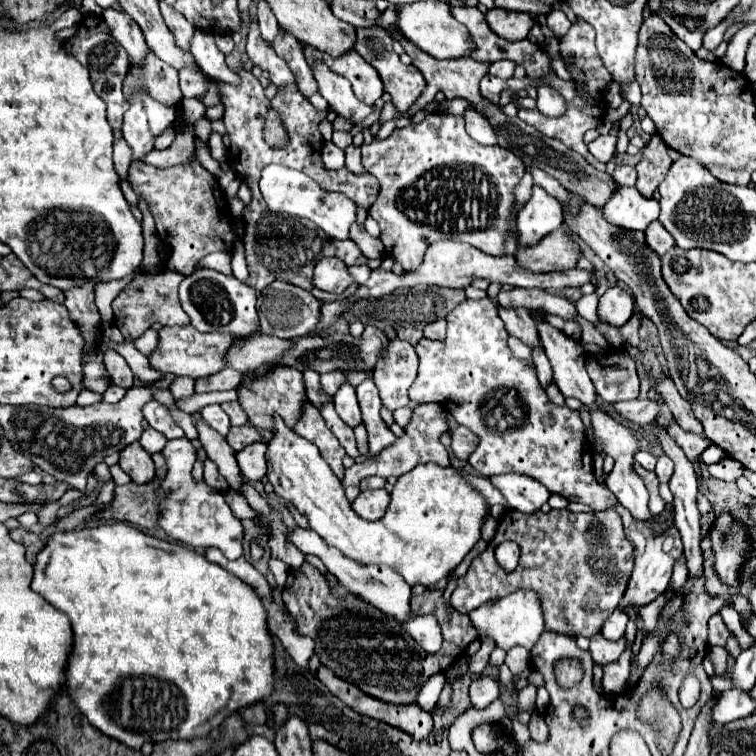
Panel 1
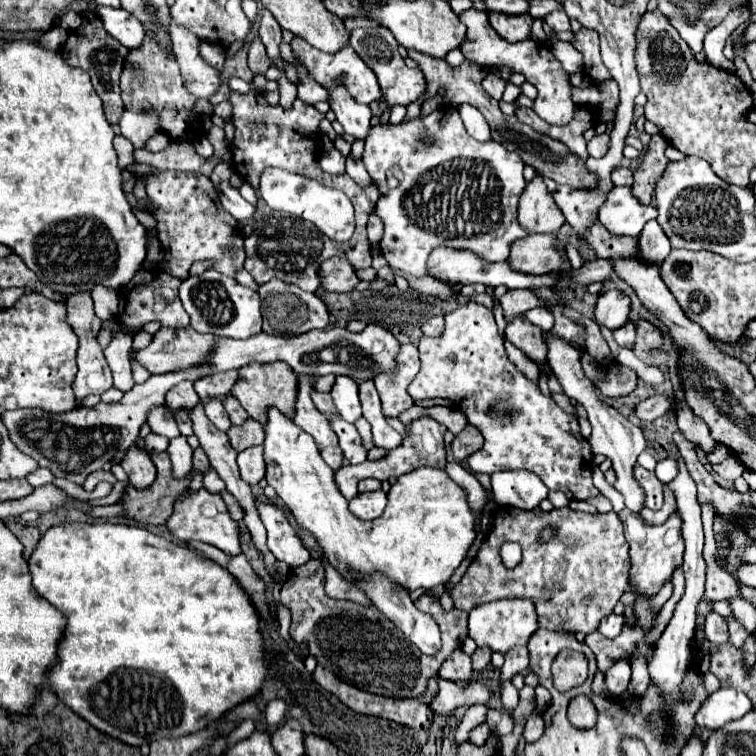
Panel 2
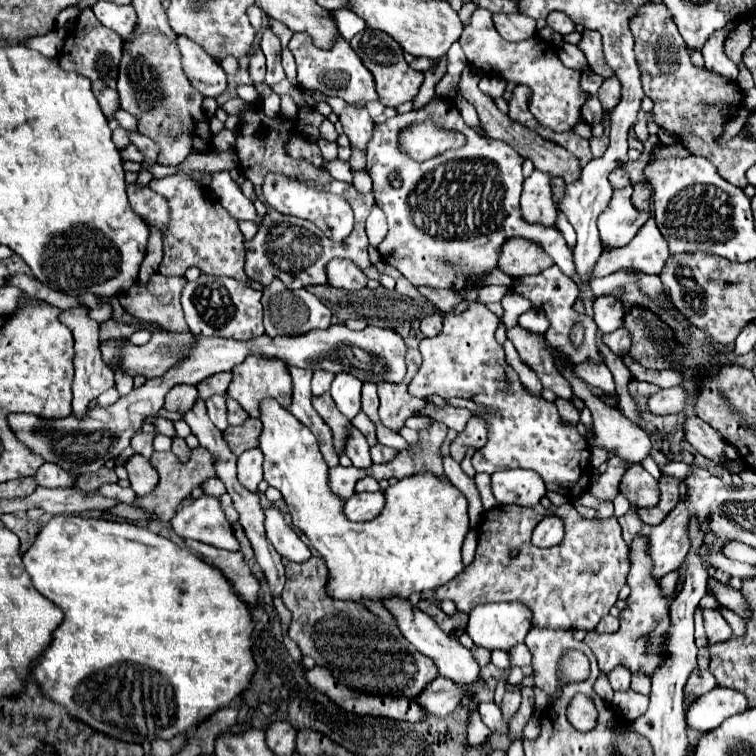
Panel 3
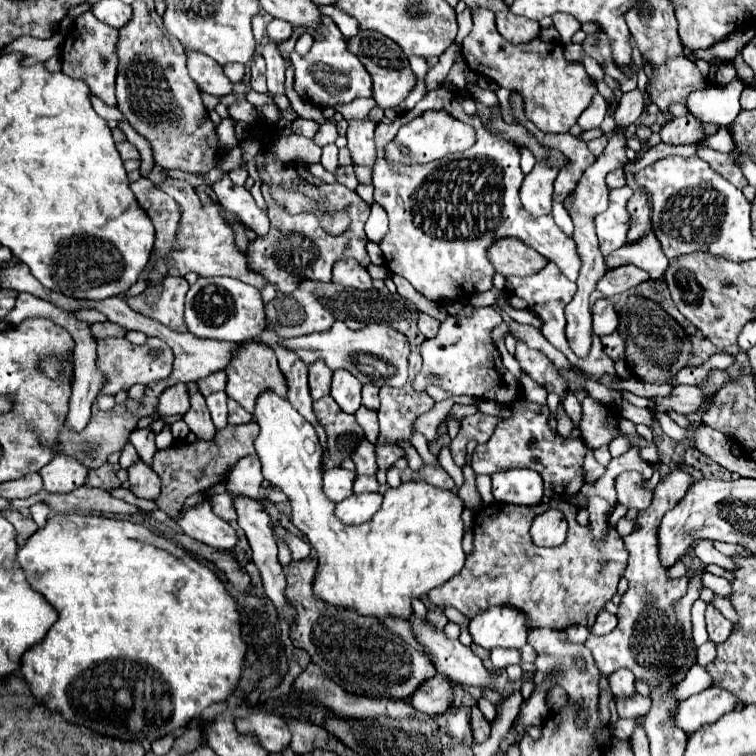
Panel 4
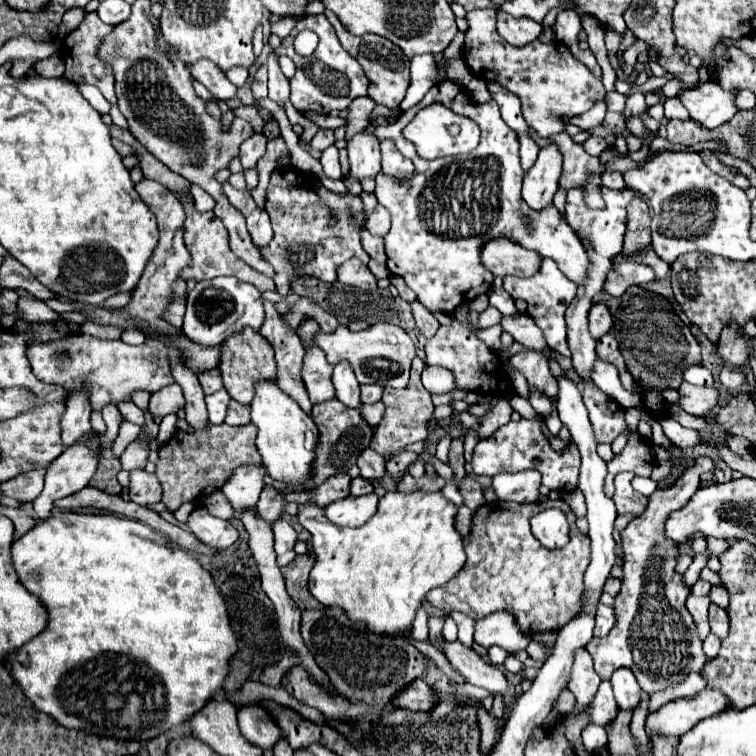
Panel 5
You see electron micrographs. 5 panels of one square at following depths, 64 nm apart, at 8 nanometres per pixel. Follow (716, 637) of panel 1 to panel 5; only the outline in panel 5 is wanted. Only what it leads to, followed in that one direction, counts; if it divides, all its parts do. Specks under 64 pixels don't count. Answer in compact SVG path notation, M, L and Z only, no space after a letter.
M710 604L710 628L712 628L712 634L718 636L720 640L726 638L728 634L728 614L726 610L718 608L716 604Z

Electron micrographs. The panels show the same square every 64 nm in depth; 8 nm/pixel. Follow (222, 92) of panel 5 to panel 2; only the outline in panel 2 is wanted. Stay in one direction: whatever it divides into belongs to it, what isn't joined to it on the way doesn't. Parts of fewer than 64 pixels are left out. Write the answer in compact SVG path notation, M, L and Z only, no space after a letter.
M174 20L170 22L170 36L186 90L190 90L190 94L194 94L196 98L212 96L218 90L220 72L200 58L198 38L190 34L190 30L178 26Z

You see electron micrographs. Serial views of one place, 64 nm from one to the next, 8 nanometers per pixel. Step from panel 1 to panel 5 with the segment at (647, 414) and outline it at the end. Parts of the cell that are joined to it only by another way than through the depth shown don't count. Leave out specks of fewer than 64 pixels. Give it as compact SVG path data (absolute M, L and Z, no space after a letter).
M682 382L682 386L678 388L678 394L680 394L678 406L684 412L690 412L694 416L704 416L720 404L720 394L710 386L694 386L694 384Z

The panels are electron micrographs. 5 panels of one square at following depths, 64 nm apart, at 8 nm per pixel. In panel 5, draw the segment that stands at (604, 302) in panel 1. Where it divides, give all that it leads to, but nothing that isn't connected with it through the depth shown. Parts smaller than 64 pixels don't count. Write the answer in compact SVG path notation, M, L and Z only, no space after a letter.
M598 302L590 308L588 320L590 320L590 334L594 338L600 338L600 336L608 334L614 326L614 318L612 318L612 314L610 314L610 310L604 302Z

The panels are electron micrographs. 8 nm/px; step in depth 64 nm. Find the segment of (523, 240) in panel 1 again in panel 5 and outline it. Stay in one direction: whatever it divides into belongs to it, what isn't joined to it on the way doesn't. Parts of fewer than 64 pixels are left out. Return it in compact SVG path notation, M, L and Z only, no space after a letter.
M554 144L540 150L536 164L524 176L522 200L532 210L542 210L552 204L552 196L558 190L558 178L562 172L562 154Z

